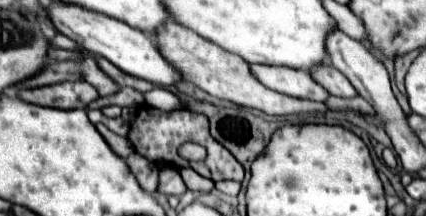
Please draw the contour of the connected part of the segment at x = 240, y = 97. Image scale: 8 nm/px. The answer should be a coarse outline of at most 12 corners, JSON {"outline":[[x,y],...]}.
{"outline":[[167,23],[159,51],[217,99],[269,115],[323,103],[263,87],[239,55]]}

